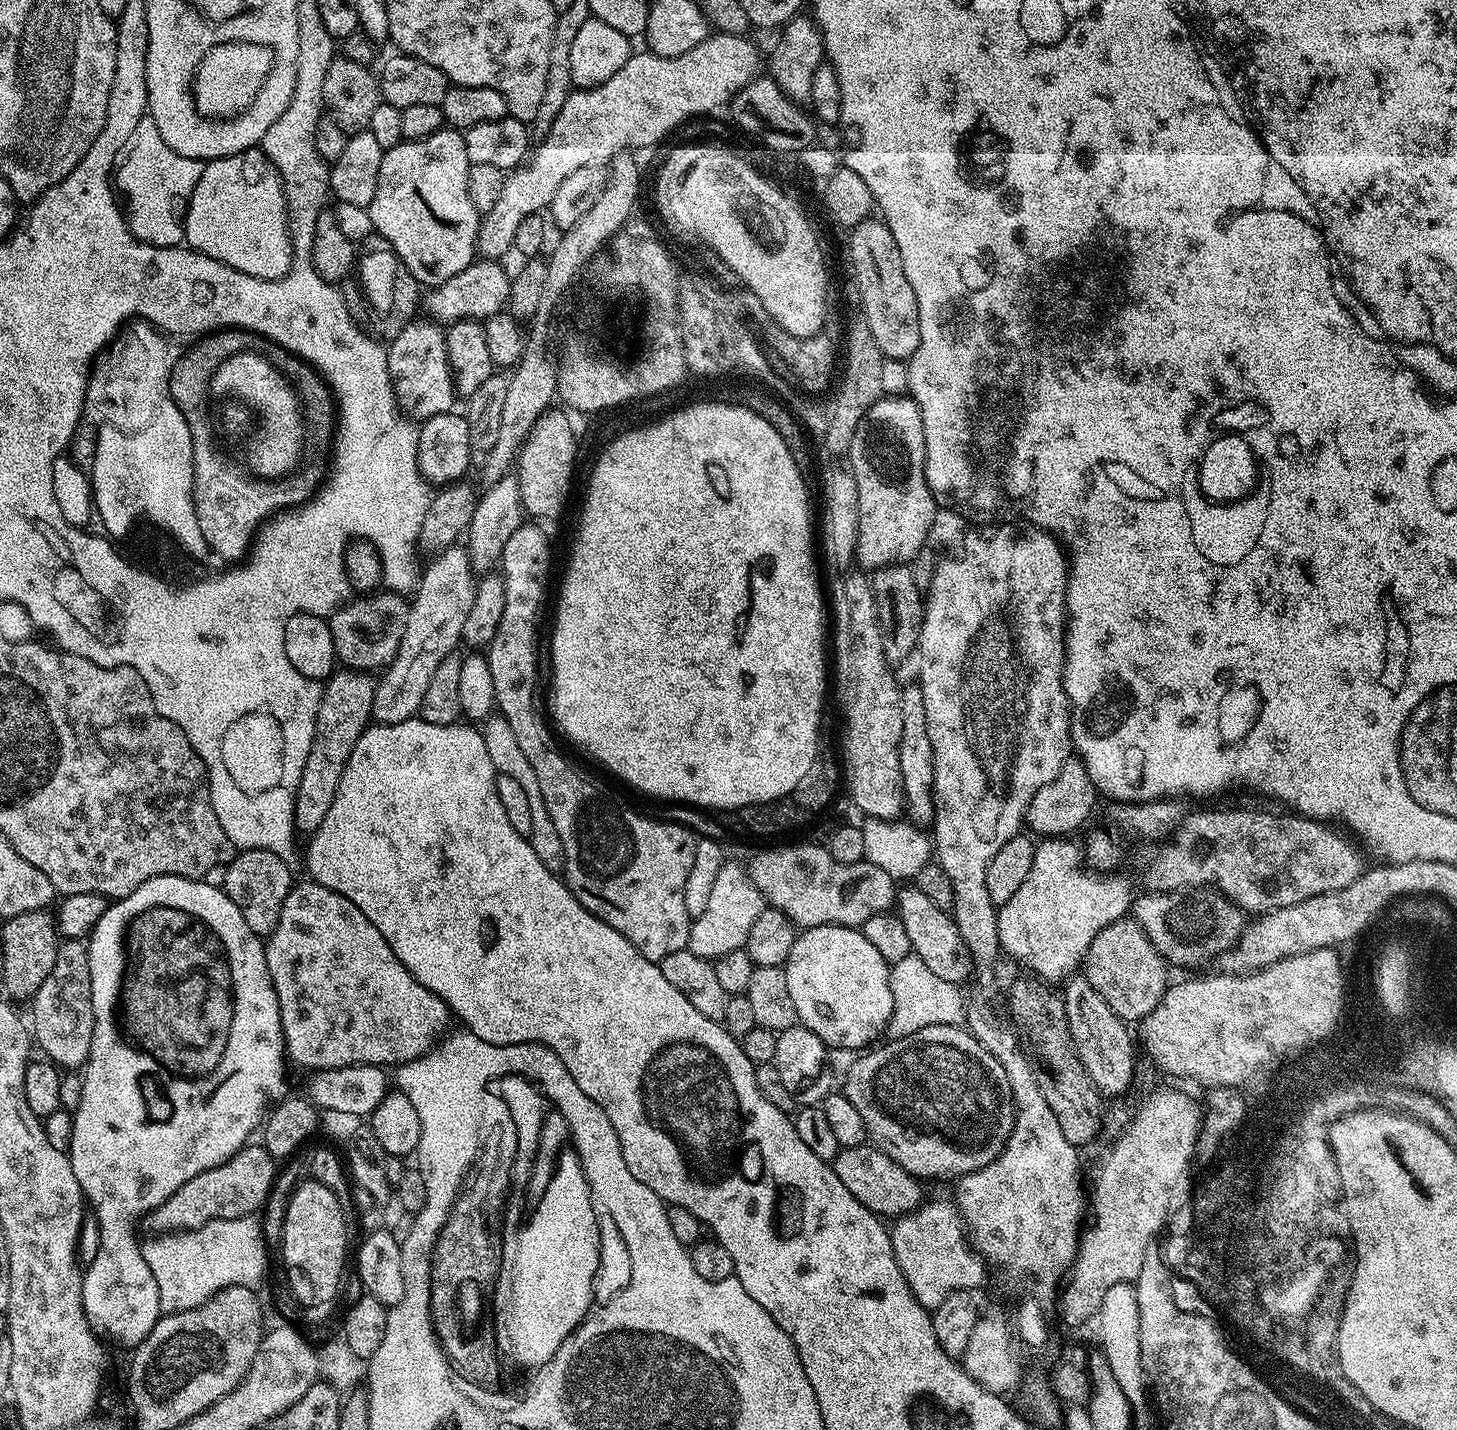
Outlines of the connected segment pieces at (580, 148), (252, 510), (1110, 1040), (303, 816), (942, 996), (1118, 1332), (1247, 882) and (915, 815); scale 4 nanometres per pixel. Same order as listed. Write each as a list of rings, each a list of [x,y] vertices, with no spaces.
[[[707,39],[678,58],[662,58],[641,50],[637,56],[636,53],[629,55],[614,78],[597,88],[582,88],[570,93],[562,110],[558,110],[558,118],[554,118],[550,130],[539,141],[540,145],[537,148],[535,145],[524,163],[505,179],[504,192],[498,197],[494,210],[483,213],[480,232],[476,235],[479,255],[485,260],[499,261],[504,258],[500,256],[511,253],[514,233],[522,218],[543,213],[558,186],[565,178],[570,178],[574,170],[592,170],[595,164],[607,165],[625,150],[648,148],[659,140],[669,139],[673,135],[670,126],[679,129],[681,125],[679,122],[670,124],[666,118],[668,112],[662,110],[678,110],[680,94],[688,88],[690,80],[702,80],[704,64],[710,64],[710,41]]]
[[[278,345],[276,352],[263,352],[261,356],[270,361],[278,373],[294,382],[299,397],[304,403],[305,430],[301,463],[294,472],[284,476],[281,480],[271,479],[266,488],[266,498],[260,498],[260,486],[256,486],[256,502],[234,502],[226,508],[224,508],[224,502],[194,502],[206,538],[224,556],[240,554],[244,544],[252,543],[260,525],[277,512],[299,507],[314,497],[327,479],[332,456],[338,409],[335,393],[328,387],[327,381],[313,365],[293,355],[289,348]]]
[[[1082,974],[1068,978],[1063,985],[1062,995],[1076,1056],[1090,1074],[1096,1088],[1106,1096],[1124,1093],[1134,1078],[1134,1044],[1127,1023],[1114,1014],[1114,1010],[1107,1006],[1106,1000]]]
[[[336,670],[323,685],[314,722],[314,742],[310,742],[310,754],[306,754],[306,766],[302,766],[302,778],[296,787],[294,814],[297,833],[315,834],[330,810],[330,802],[334,802],[346,762],[361,733],[370,724],[372,699],[377,686],[377,681],[372,678],[366,672]]]
[[[915,954],[902,958],[902,962],[891,965],[892,997],[894,1010],[886,1029],[889,1037],[908,1036],[926,1026],[939,1024],[963,1025],[966,1020],[966,1000],[960,997],[961,989],[944,982]]]
[[[1132,1284],[1110,1286],[1106,1290],[1106,1298],[1102,1302],[1098,1313],[1100,1320],[1100,1344],[1110,1371],[1119,1382],[1120,1389],[1126,1394],[1133,1409],[1140,1410],[1150,1404],[1146,1394],[1146,1380],[1142,1366],[1142,1348],[1140,1346],[1140,1307],[1136,1290]]]
[[[1220,812],[1209,820],[1200,820],[1199,835],[1212,843],[1208,860],[1200,864],[1200,876],[1204,879],[1201,881],[1223,892],[1245,913],[1263,914],[1273,908],[1294,906],[1308,898],[1342,890],[1365,872],[1364,856],[1356,849],[1355,839],[1349,838],[1343,831],[1335,832],[1332,829],[1335,827],[1310,816],[1288,815],[1292,816],[1275,816],[1272,812]]]
[[[912,682],[908,685],[905,683],[901,687],[900,705],[902,706],[902,742],[898,742],[898,766],[902,770],[904,812],[911,823],[928,826],[936,818],[934,754],[930,746],[930,734],[926,730],[926,702],[922,702],[919,683]]]

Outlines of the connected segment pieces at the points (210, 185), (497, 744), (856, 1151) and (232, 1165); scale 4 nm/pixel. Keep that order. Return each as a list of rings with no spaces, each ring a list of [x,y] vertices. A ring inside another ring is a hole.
[[[253,146],[241,152],[216,156],[207,161],[203,168],[197,175],[182,220],[185,243],[193,251],[212,257],[260,280],[278,280],[285,276],[292,268],[292,238],[284,184],[263,149]]]
[[[493,714],[483,721],[482,735],[486,742],[486,754],[490,754],[490,762],[496,767],[497,773],[502,776],[515,778],[522,785],[522,791],[526,799],[530,801],[530,834],[528,843],[532,845],[534,854],[553,874],[559,873],[564,866],[564,851],[562,850],[562,838],[558,838],[558,826],[554,826],[554,818],[550,818],[550,810],[546,810],[546,802],[542,799],[542,790],[538,786],[538,778],[530,767],[530,761],[526,754],[518,746],[518,738],[514,730],[510,730],[510,722],[499,714]]]
[[[865,1142],[853,1148],[841,1148],[840,1152],[830,1161],[834,1174],[842,1181],[842,1186],[862,1202],[870,1211],[881,1218],[899,1218],[925,1203],[924,1188],[917,1177],[909,1174],[894,1158],[890,1158],[881,1148]]]
[[[249,1143],[222,1162],[222,1166],[214,1166],[198,1174],[198,1178],[190,1178],[190,1182],[170,1194],[162,1206],[155,1208],[150,1214],[153,1233],[182,1232],[201,1228],[212,1220],[233,1220],[259,1213],[268,1200],[277,1171],[278,1164],[273,1156],[259,1143]]]

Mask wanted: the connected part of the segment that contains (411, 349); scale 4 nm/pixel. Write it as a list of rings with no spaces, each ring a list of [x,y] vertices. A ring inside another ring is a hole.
[[[425,321],[410,322],[402,333],[389,341],[386,348],[387,368],[393,387],[400,390],[399,405],[414,420],[425,420],[434,414],[451,411],[455,407],[454,398],[456,399],[445,331],[433,321]]]

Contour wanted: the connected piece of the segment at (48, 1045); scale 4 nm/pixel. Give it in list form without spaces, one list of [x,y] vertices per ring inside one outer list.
[[[64,940],[56,949],[54,970],[38,986],[30,1001],[30,1032],[34,1044],[45,1057],[61,1069],[83,1069],[88,1062],[92,1035],[94,1034],[94,1010],[90,994],[90,962],[88,946],[84,940]]]

